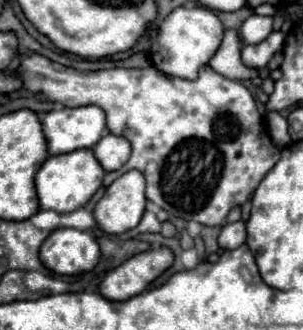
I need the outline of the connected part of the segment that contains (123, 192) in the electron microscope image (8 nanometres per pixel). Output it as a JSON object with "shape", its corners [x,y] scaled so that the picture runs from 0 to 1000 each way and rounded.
{"shape":[[[419,518],[347,573],[307,652],[347,706],[393,712],[452,688],[479,645],[479,609],[479,536],[465,518]]]}

